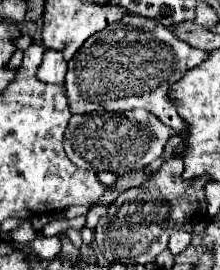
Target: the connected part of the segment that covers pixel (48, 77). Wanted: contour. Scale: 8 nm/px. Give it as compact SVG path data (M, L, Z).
M45 51L37 77L45 83L63 85L65 73L67 73L67 63L65 63L63 55L59 55L59 51Z

